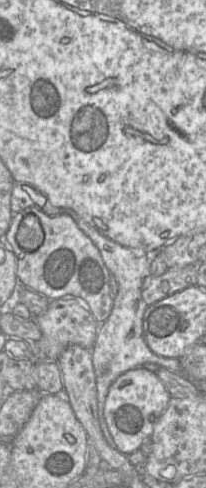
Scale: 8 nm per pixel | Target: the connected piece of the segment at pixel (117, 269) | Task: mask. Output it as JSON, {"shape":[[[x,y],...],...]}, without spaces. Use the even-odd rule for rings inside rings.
{"shape":[[[67,209],[51,215],[67,213],[77,223],[78,227],[93,241],[99,249],[104,264],[118,281],[118,294],[114,299],[113,308],[109,317],[99,325],[97,337],[92,352],[92,361],[96,376],[97,409],[99,423],[103,435],[112,448],[115,447],[104,417],[104,407],[107,394],[112,383],[123,373],[139,367],[145,363],[154,363],[175,374],[182,374],[180,361],[177,358],[167,358],[153,353],[148,347],[143,333],[143,316],[147,304],[142,298],[142,284],[144,278],[150,274],[150,263],[153,253],[143,249],[128,248],[113,239],[109,239],[97,232],[86,223],[75,211]]]}

